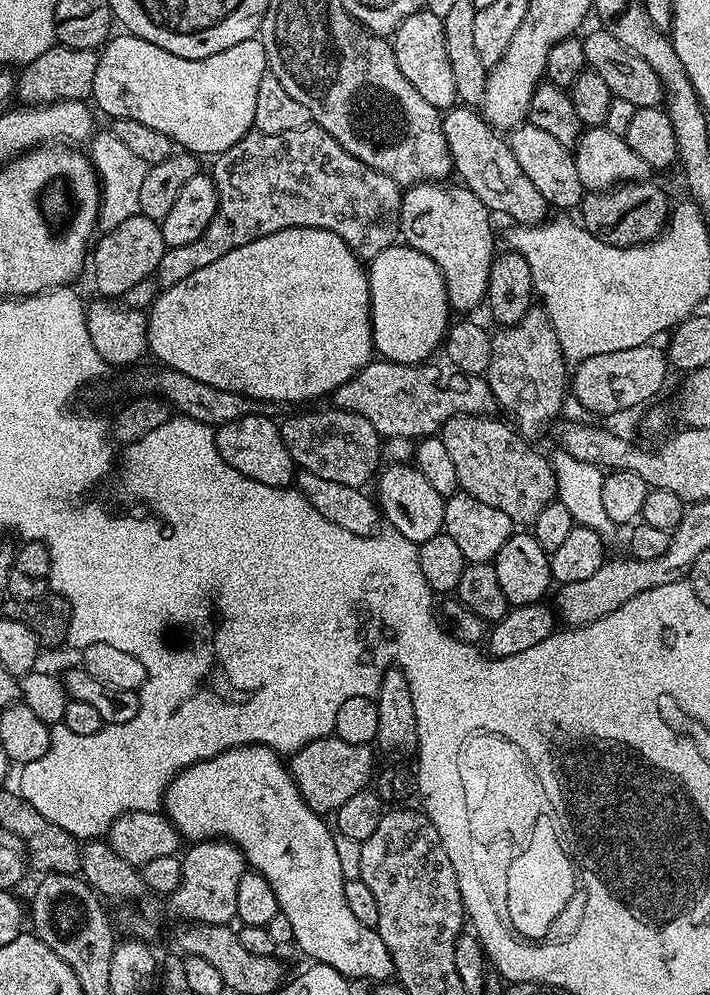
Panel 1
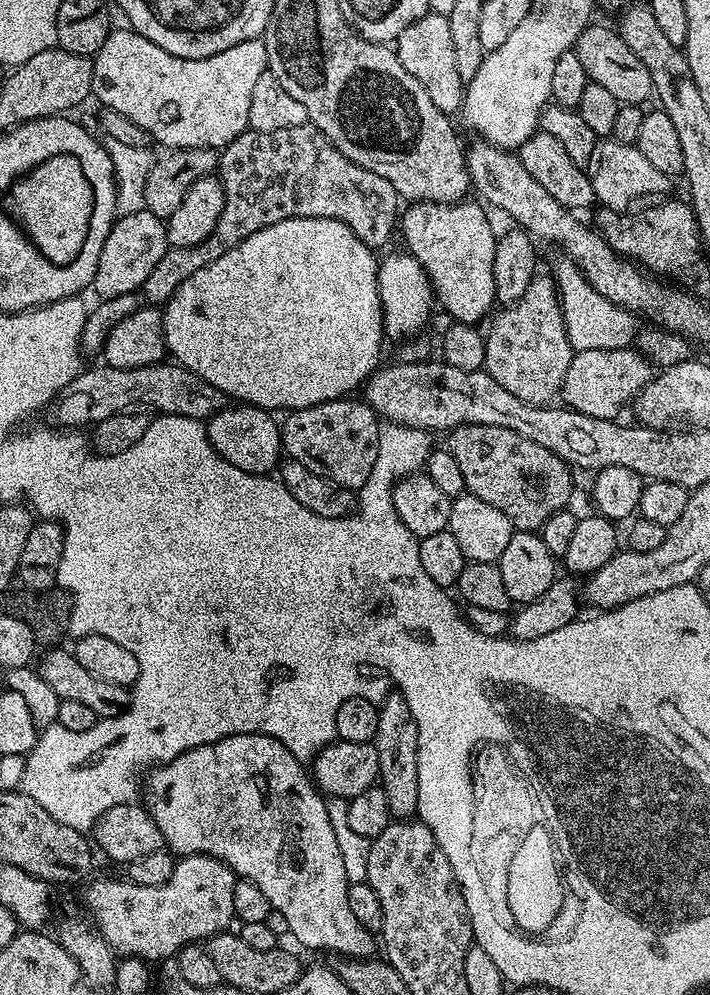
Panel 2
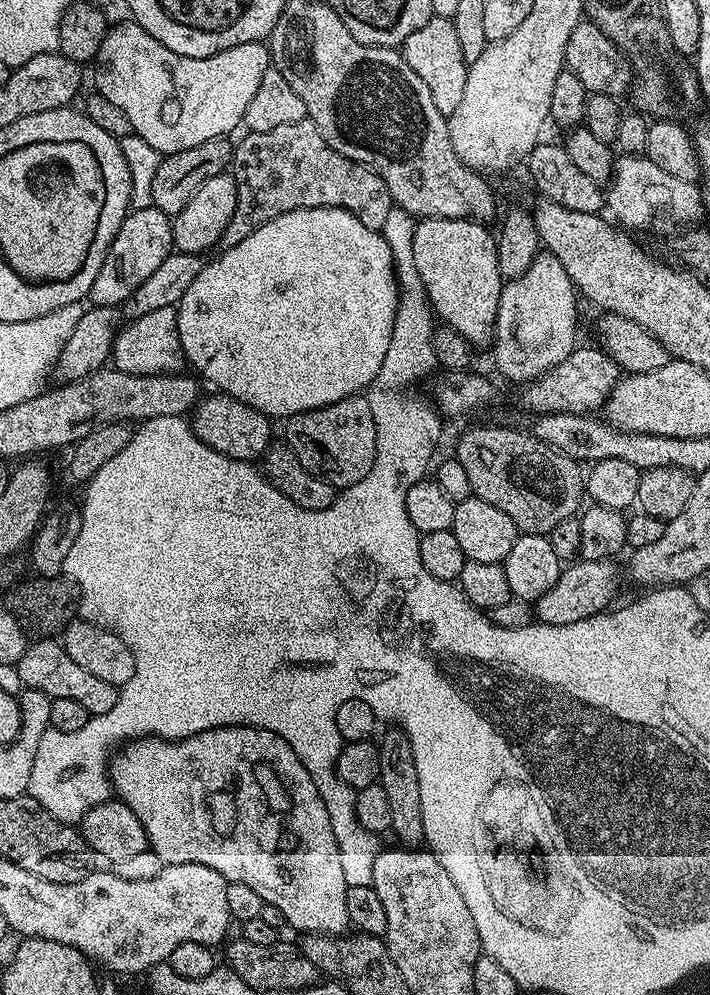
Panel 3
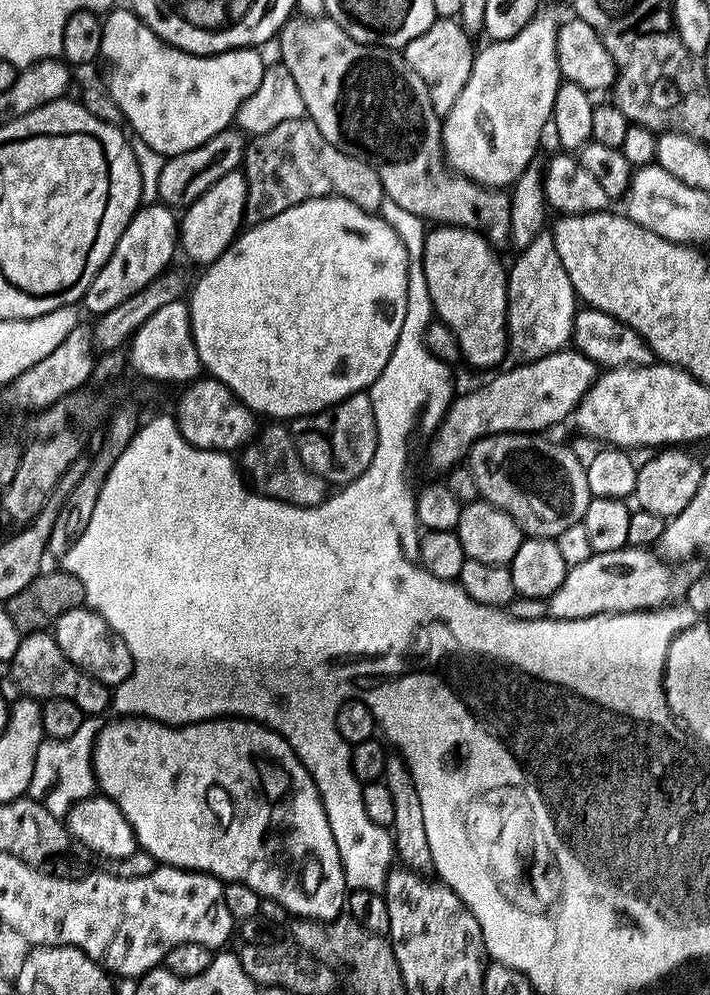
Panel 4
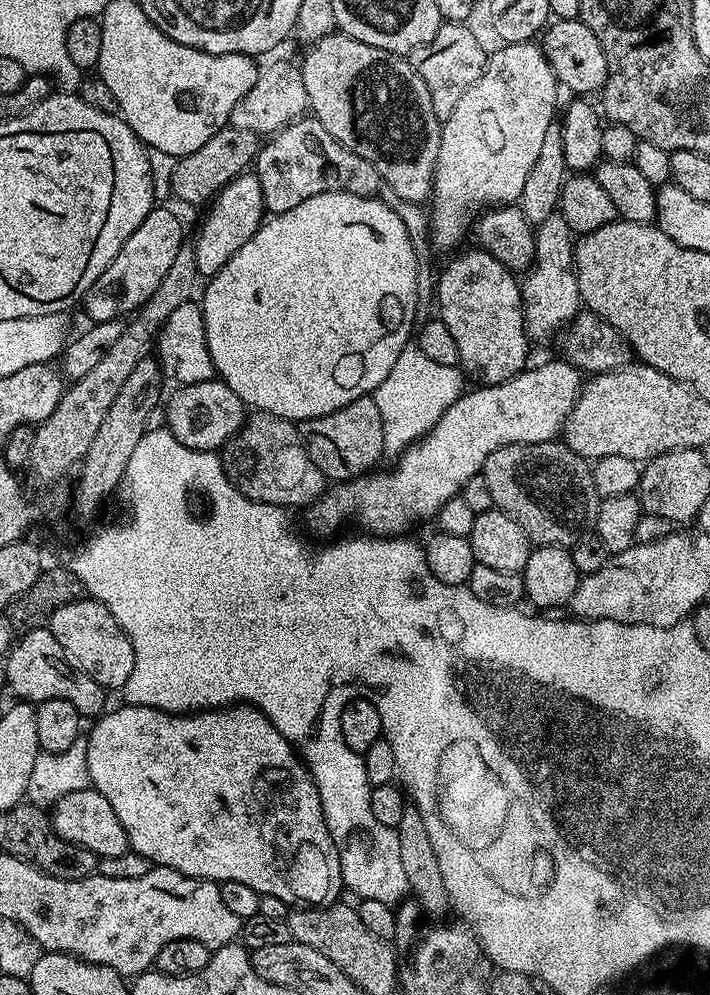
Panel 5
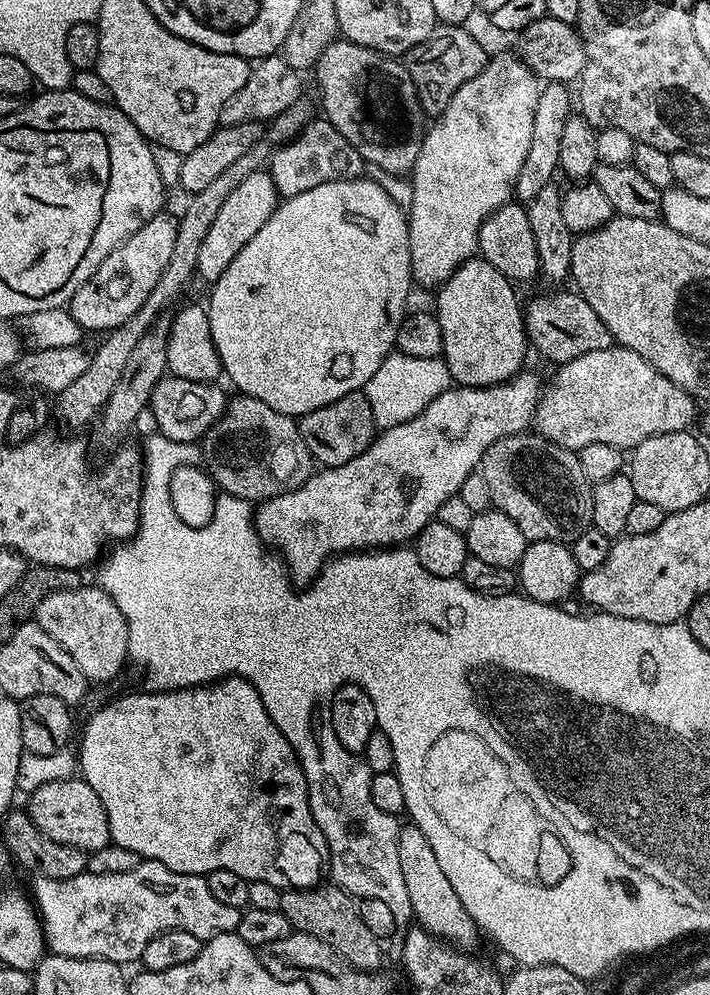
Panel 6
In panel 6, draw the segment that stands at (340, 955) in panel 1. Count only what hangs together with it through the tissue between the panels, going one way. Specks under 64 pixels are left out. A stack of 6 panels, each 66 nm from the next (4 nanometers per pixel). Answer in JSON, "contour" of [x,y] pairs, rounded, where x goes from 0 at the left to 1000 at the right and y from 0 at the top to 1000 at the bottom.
{"contour":[[[321,679],[303,687],[277,689],[275,691],[251,691],[234,695],[196,693],[182,699],[169,699],[141,712],[124,724],[118,732],[118,741],[113,744],[113,760],[110,756],[110,776],[120,786],[138,798],[138,806],[144,806],[144,814],[149,814],[149,826],[155,828],[156,847],[165,852],[176,852],[206,864],[220,864],[246,876],[292,881],[301,874],[330,874],[341,883],[351,886],[368,884],[380,886],[380,890],[400,894],[414,892],[444,892],[452,887],[451,879],[458,879],[462,851],[459,842],[454,842],[454,834],[442,826],[437,818],[434,791],[428,781],[428,773],[417,762],[417,755],[403,746],[397,734],[386,730],[380,718],[372,709],[372,702],[351,683],[339,683],[337,679]]]}

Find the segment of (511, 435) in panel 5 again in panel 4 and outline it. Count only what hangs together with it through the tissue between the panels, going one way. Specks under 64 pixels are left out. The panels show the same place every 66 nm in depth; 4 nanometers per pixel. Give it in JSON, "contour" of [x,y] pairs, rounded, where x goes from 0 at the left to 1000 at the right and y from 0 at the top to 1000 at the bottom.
{"contour":[[[810,352],[769,356],[769,360],[725,368],[717,374],[700,373],[683,390],[670,390],[655,398],[644,397],[631,407],[624,424],[600,450],[611,469],[624,472],[644,469],[658,459],[661,450],[680,438],[700,438],[703,434],[761,436],[772,432],[766,430],[799,423],[842,377],[839,365]]]}

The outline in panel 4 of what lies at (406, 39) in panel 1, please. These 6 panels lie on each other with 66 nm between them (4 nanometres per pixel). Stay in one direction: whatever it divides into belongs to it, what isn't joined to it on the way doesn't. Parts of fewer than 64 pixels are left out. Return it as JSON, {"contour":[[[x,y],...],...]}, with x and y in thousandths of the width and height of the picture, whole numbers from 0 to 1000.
{"contour":[[[617,18],[600,30],[600,34],[589,34],[583,42],[577,42],[566,49],[569,61],[594,78],[600,90],[606,94],[606,107],[620,118],[628,118],[645,103],[645,94],[651,94],[651,86],[662,78],[662,70],[668,66],[670,52],[665,48],[666,37],[648,25],[642,18]]]}

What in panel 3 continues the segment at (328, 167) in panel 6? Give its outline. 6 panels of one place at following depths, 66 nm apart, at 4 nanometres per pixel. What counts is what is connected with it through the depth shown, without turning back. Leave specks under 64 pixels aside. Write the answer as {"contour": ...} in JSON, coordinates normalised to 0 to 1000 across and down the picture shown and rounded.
{"contour":[[[432,119],[386,131],[349,133],[338,142],[334,140],[327,150],[324,175],[332,184],[334,199],[330,215],[310,240],[311,250],[335,247],[363,227],[375,227],[375,223],[386,223],[392,215],[408,215],[408,211],[480,209],[499,215],[510,227],[535,231],[555,207],[544,183],[514,165],[476,155]]]}

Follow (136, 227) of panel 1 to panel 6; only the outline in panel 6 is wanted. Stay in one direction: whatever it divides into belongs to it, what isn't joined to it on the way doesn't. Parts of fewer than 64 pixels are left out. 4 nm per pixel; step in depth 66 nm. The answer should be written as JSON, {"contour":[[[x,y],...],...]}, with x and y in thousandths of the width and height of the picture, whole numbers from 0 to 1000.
{"contour":[[[227,211],[211,223],[206,223],[183,239],[173,241],[138,267],[138,271],[104,295],[99,315],[104,324],[120,335],[151,336],[172,328],[183,316],[189,316],[211,299],[211,291],[223,287],[234,263],[239,263],[239,251],[245,251],[245,239],[251,235],[249,218],[237,211]]]}

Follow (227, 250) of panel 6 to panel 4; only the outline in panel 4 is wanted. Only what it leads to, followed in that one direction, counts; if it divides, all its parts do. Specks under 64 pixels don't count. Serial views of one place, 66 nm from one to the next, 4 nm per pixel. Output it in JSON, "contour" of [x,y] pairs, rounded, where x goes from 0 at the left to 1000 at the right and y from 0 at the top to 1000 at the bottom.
{"contour":[[[334,171],[307,179],[290,195],[258,210],[251,221],[251,249],[265,261],[280,267],[300,265],[332,242],[344,225],[349,188],[342,172]]]}

